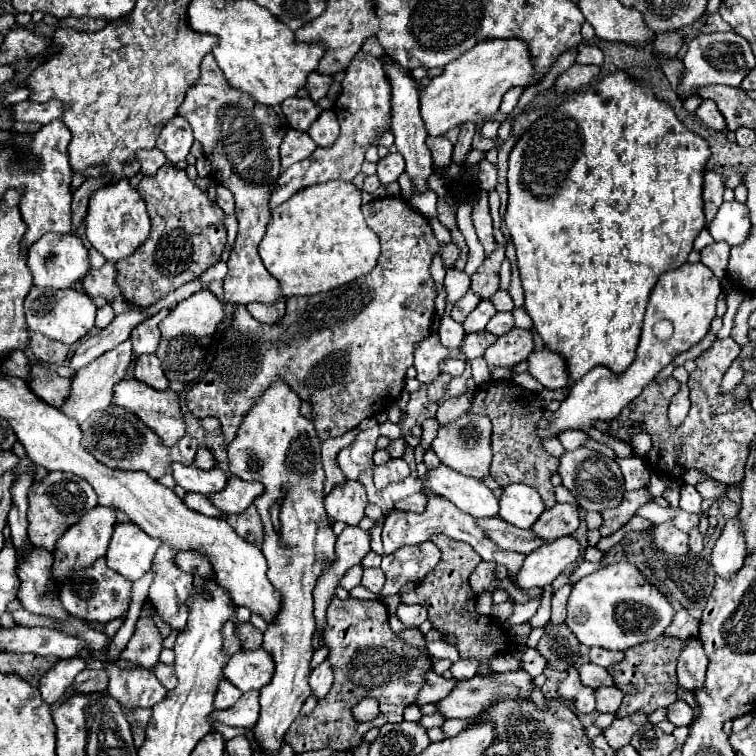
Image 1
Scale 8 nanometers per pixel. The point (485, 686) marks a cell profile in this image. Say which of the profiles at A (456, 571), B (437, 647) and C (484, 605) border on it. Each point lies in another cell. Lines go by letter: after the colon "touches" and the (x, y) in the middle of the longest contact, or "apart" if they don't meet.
A: touches (483, 676)
B: apart
C: apart

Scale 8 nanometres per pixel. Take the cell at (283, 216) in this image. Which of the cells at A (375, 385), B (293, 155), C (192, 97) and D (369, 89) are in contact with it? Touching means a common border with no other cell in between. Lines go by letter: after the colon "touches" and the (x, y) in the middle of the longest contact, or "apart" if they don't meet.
A: touches (357, 277)
B: apart
C: touches (262, 260)
D: touches (312, 185)

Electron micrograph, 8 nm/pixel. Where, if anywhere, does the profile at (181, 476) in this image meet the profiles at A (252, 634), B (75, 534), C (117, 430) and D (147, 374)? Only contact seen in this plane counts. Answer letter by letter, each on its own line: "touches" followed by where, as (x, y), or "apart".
A: apart
B: apart
C: touches (178, 462)
D: apart

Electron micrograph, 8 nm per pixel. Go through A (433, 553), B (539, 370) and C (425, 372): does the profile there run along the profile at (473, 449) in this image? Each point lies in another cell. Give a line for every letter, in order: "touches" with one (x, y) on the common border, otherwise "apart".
A: apart
B: apart
C: apart

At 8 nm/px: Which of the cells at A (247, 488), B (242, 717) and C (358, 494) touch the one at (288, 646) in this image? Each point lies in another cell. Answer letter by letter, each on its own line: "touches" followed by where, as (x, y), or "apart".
A: touches (252, 481)
B: touches (259, 710)
C: touches (326, 510)

